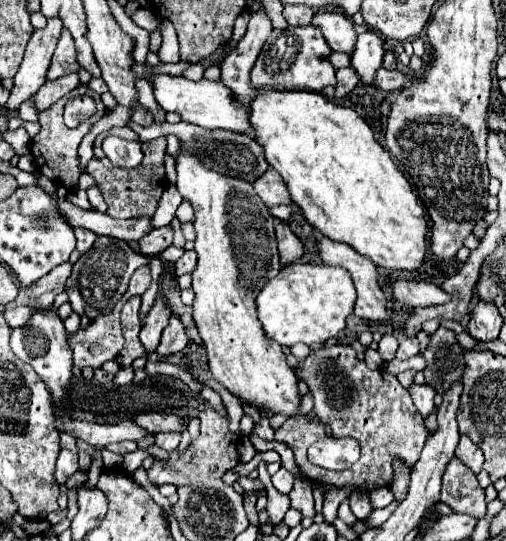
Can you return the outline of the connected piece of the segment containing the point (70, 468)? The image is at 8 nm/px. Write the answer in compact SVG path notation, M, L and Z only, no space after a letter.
M61 448L59 458L57 458L57 470L55 470L55 478L57 484L65 484L65 480L77 472L77 450L69 450L69 448Z

